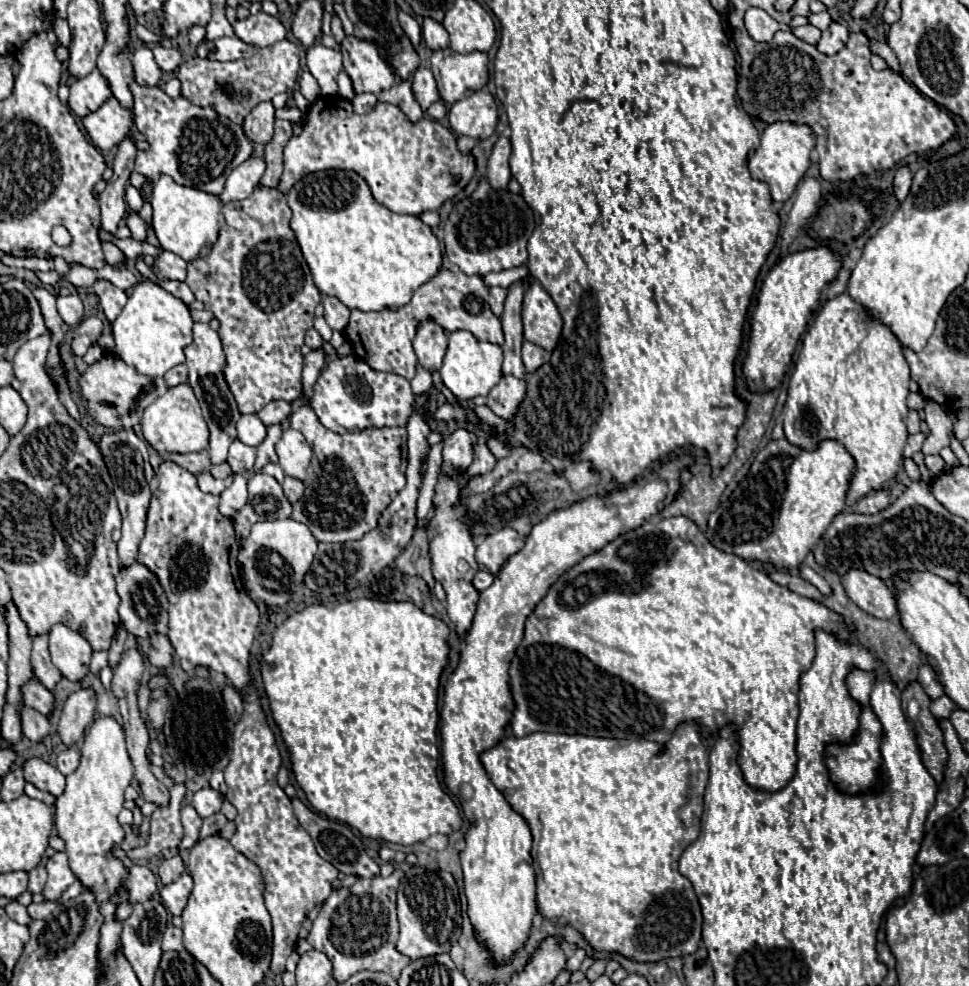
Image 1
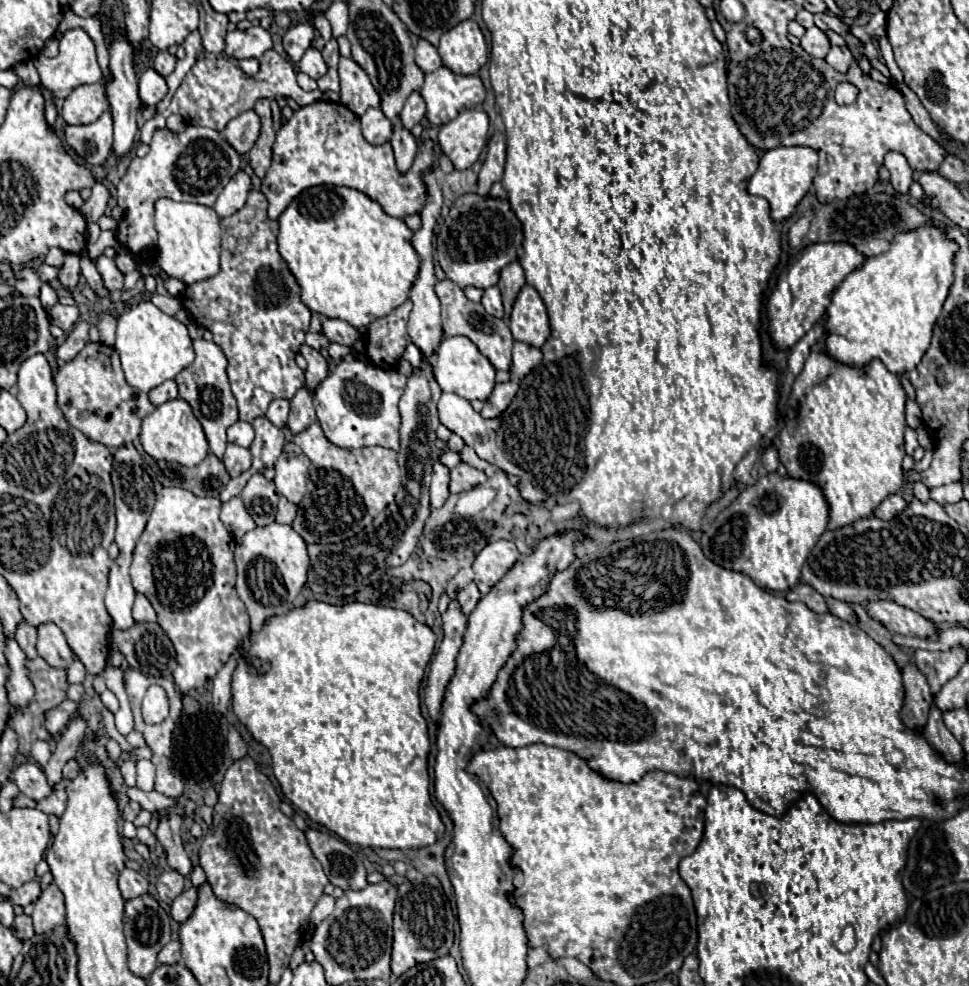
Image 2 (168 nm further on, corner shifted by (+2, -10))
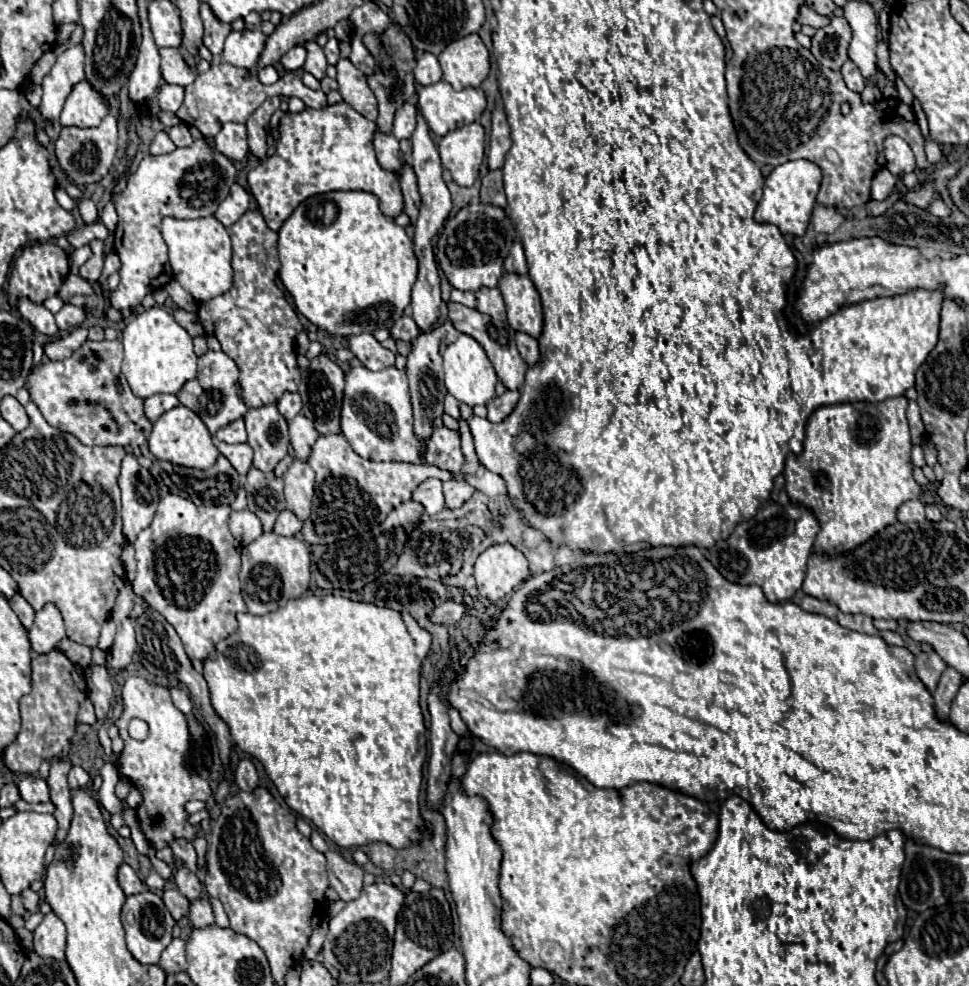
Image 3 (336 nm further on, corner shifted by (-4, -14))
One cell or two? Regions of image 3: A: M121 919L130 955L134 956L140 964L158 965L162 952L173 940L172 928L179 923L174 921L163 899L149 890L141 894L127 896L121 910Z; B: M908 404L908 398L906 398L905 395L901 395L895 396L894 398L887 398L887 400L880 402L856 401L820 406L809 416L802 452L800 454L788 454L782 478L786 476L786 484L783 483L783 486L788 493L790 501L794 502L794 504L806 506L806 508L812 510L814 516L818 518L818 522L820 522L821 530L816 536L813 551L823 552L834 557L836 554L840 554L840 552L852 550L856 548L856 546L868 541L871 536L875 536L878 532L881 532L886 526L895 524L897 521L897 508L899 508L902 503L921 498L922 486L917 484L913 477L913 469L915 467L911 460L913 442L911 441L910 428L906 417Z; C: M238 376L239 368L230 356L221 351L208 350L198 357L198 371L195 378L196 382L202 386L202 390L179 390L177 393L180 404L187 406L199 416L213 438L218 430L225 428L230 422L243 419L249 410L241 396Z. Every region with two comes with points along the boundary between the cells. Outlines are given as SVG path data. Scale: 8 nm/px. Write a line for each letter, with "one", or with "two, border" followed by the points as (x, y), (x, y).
A: one
B: one
C: one

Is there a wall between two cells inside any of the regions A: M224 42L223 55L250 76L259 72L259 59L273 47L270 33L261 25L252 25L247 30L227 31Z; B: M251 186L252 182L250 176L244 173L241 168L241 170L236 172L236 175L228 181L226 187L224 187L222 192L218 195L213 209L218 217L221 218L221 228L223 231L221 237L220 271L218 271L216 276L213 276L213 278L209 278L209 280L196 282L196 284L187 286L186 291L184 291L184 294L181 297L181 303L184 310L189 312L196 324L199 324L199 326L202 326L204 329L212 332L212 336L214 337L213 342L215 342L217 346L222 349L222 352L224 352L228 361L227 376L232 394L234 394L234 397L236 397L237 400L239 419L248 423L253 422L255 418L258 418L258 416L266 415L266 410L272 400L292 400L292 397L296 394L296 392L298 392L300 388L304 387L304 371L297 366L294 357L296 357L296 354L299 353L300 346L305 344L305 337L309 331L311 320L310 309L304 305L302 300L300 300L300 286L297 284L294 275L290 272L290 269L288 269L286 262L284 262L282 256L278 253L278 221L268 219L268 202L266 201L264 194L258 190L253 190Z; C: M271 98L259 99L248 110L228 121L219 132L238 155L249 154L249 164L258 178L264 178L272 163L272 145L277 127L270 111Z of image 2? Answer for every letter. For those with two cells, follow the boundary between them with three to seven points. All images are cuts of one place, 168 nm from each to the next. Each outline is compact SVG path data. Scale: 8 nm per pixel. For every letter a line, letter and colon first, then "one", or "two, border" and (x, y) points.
A: two, border (258, 59), (256, 57), (248, 57), (231, 60)
B: two, border (251, 188), (243, 205), (221, 219)
C: two, border (251, 110), (259, 117), (260, 127), (259, 133), (249, 149), (249, 153)

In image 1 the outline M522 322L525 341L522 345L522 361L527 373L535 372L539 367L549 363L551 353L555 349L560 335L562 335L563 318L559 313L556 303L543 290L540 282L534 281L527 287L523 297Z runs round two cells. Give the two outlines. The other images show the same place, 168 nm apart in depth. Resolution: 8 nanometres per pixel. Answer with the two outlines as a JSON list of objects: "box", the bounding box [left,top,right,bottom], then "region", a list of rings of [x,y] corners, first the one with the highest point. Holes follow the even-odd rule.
[{"box":[522,281,563,353],"region":[[[534,281],[525,290],[522,322],[525,341],[552,353],[562,335],[563,318],[540,282]]]},{"box":[522,341,551,373],"region":[[[524,341],[522,345],[522,361],[527,373],[535,372],[539,367],[549,363],[551,353],[532,342]]]}]

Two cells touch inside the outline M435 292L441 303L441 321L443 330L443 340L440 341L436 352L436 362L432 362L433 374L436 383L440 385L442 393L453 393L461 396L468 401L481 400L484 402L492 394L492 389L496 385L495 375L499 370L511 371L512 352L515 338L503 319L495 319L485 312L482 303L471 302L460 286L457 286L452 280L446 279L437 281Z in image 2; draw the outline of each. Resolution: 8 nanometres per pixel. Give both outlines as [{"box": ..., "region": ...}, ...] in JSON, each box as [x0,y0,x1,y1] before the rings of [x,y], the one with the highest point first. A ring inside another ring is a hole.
[{"box":[435,279,515,371],"region":[[[450,279],[437,281],[435,292],[441,303],[443,335],[445,337],[466,336],[476,345],[478,351],[490,360],[494,369],[497,371],[511,371],[513,342],[515,342],[515,338],[508,324],[503,319],[495,319],[487,315],[481,302],[476,303],[468,300],[460,286],[457,286]]]},{"box":[432,336,496,402],"region":[[[466,336],[443,337],[436,352],[436,362],[432,362],[436,383],[442,393],[453,393],[468,401],[481,400],[484,402],[492,394],[496,385],[494,369],[490,360],[478,351],[478,348]]]}]

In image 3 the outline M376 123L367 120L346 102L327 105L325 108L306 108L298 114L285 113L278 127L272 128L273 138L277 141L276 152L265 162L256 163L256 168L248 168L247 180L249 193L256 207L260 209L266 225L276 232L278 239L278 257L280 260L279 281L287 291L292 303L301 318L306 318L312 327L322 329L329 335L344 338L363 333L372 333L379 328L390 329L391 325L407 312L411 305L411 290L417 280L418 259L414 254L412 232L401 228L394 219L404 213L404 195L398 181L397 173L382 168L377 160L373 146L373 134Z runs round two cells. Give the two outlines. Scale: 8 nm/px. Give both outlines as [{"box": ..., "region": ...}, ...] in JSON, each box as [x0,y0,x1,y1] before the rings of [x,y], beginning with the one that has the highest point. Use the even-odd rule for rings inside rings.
[{"box":[247,102,404,232],"region":[[[346,102],[327,105],[325,108],[306,108],[298,114],[285,113],[278,127],[272,128],[273,138],[277,141],[276,152],[265,162],[256,163],[256,168],[248,168],[247,180],[249,193],[256,207],[260,209],[266,225],[278,232],[284,221],[290,217],[294,209],[307,198],[315,194],[333,191],[364,191],[377,196],[380,211],[395,219],[404,213],[404,195],[398,181],[397,173],[382,168],[377,160],[373,146],[373,134],[376,123],[367,120]]]},{"box":[277,191,418,338],"region":[[[333,191],[324,194],[315,194],[300,203],[290,217],[284,221],[277,232],[278,239],[278,257],[280,260],[279,281],[287,291],[292,303],[301,318],[306,318],[312,323],[312,327],[322,329],[329,335],[341,336],[344,338],[363,333],[372,333],[379,328],[390,329],[391,325],[407,312],[411,305],[411,290],[417,280],[418,259],[414,254],[414,242],[412,232],[401,228],[394,222],[394,219],[385,216],[380,211],[380,202],[377,196],[364,191]]]}]

